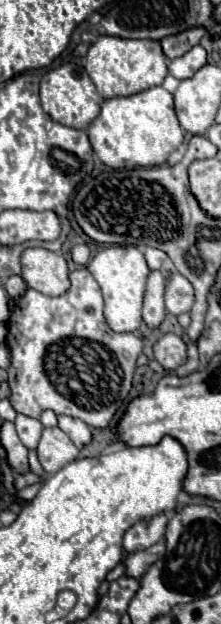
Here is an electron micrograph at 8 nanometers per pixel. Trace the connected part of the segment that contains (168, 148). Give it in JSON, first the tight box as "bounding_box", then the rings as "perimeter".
{"bounding_box":[88,86,184,168],"perimeter":[[[162,86],[144,92],[104,100],[100,116],[88,126],[88,138],[96,156],[110,168],[160,166],[184,142],[184,130],[174,114],[174,100]]]}

